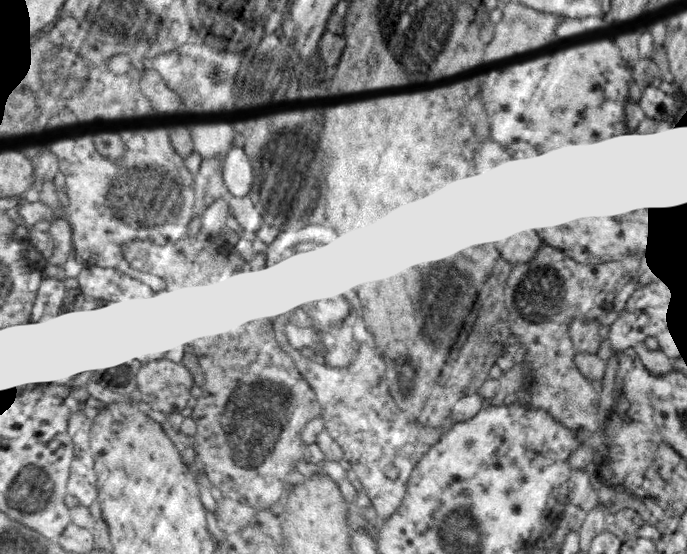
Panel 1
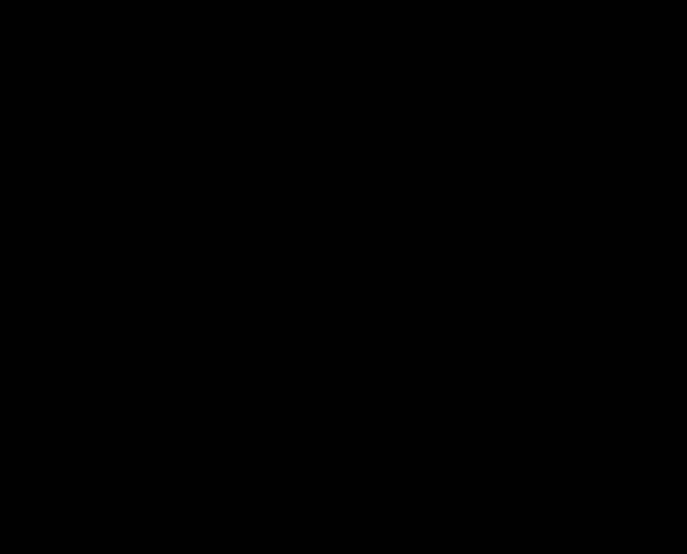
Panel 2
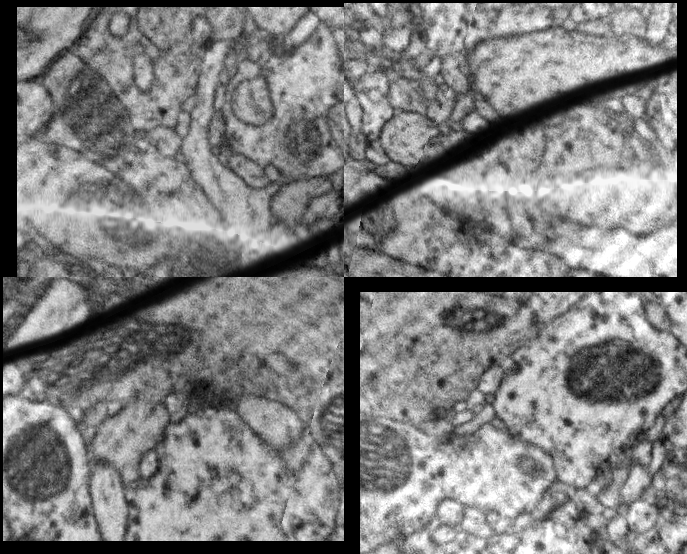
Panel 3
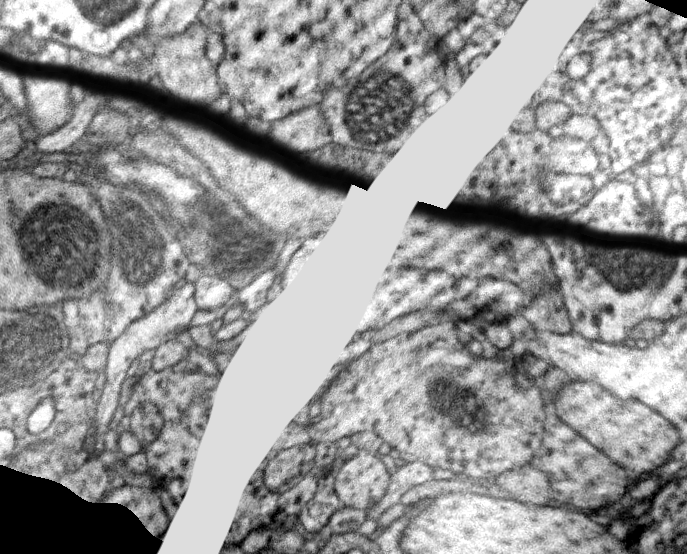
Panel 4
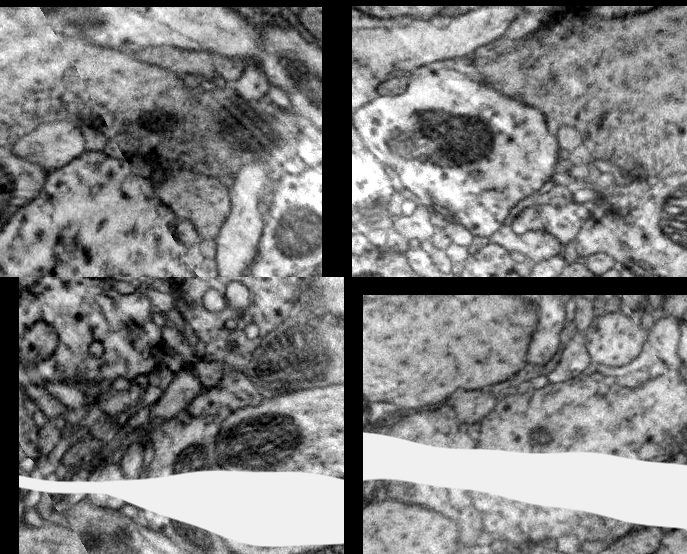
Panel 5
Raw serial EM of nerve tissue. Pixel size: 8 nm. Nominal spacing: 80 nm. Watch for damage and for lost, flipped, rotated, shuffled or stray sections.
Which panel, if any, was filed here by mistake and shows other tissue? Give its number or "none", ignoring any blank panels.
none

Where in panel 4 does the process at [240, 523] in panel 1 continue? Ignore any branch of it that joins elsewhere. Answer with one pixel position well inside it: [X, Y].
[527, 484]

